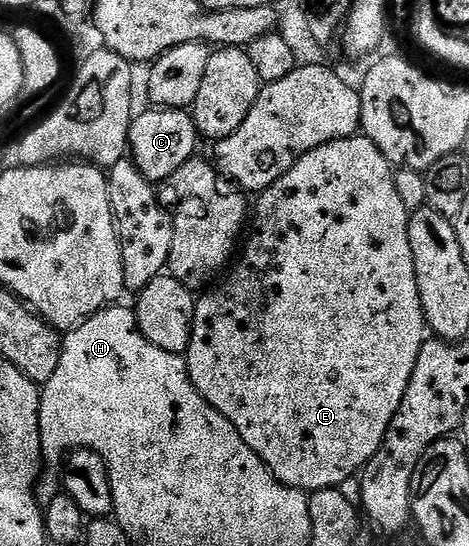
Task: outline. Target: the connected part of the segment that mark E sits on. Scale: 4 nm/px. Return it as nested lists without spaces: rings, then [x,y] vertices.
[[[360,133],[301,155],[282,178],[259,192],[257,199],[260,200],[256,203],[256,216],[250,219],[250,227],[256,232],[248,240],[243,240],[240,260],[239,255],[235,260],[236,268],[234,263],[227,272],[229,275],[225,283],[217,282],[208,289],[213,291],[205,290],[205,295],[201,294],[197,298],[192,336],[186,352],[188,372],[198,393],[202,393],[202,397],[206,397],[206,401],[214,405],[214,409],[218,409],[218,413],[222,413],[222,417],[234,425],[234,429],[238,429],[238,437],[242,437],[242,441],[246,441],[246,445],[258,453],[258,457],[270,469],[270,473],[274,473],[279,483],[305,493],[321,491],[327,487],[339,488],[344,485],[340,483],[346,482],[351,475],[359,476],[374,453],[378,453],[386,437],[386,429],[390,429],[390,421],[394,421],[402,405],[402,397],[406,397],[418,353],[426,341],[426,324],[418,293],[414,253],[410,253],[410,212],[398,197],[392,164],[378,149],[378,145],[374,145],[374,141],[364,138]]]

